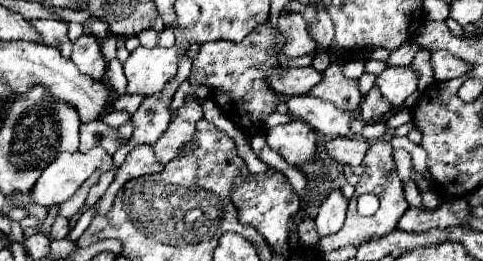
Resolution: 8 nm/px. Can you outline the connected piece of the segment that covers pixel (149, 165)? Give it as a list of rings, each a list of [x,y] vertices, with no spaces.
[[[137,145],[125,159],[125,163],[117,169],[113,183],[109,185],[109,189],[105,191],[105,195],[101,197],[101,201],[97,203],[97,213],[107,213],[113,205],[113,199],[117,195],[117,191],[133,177],[141,177],[141,175],[151,175],[151,173],[159,173],[163,171],[163,163],[157,161],[155,153],[153,153],[153,145]]]

